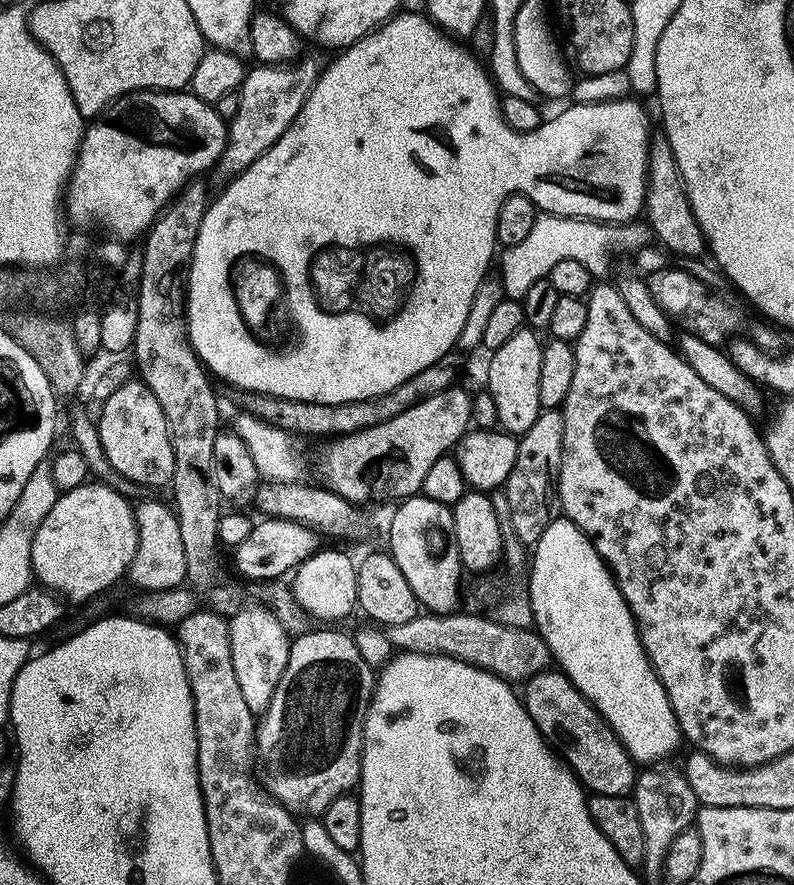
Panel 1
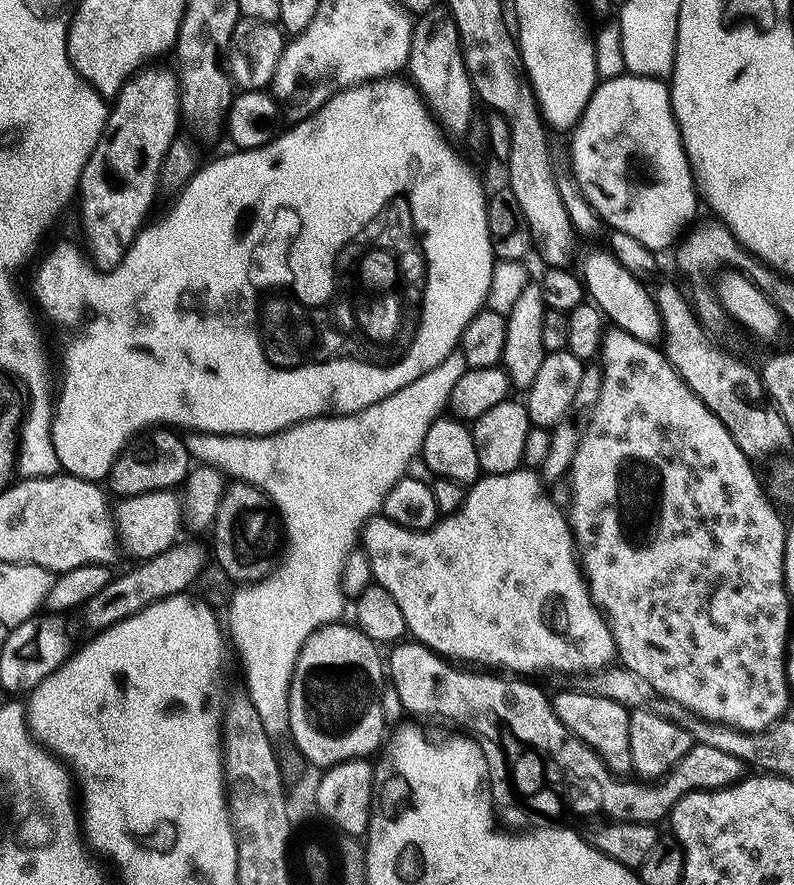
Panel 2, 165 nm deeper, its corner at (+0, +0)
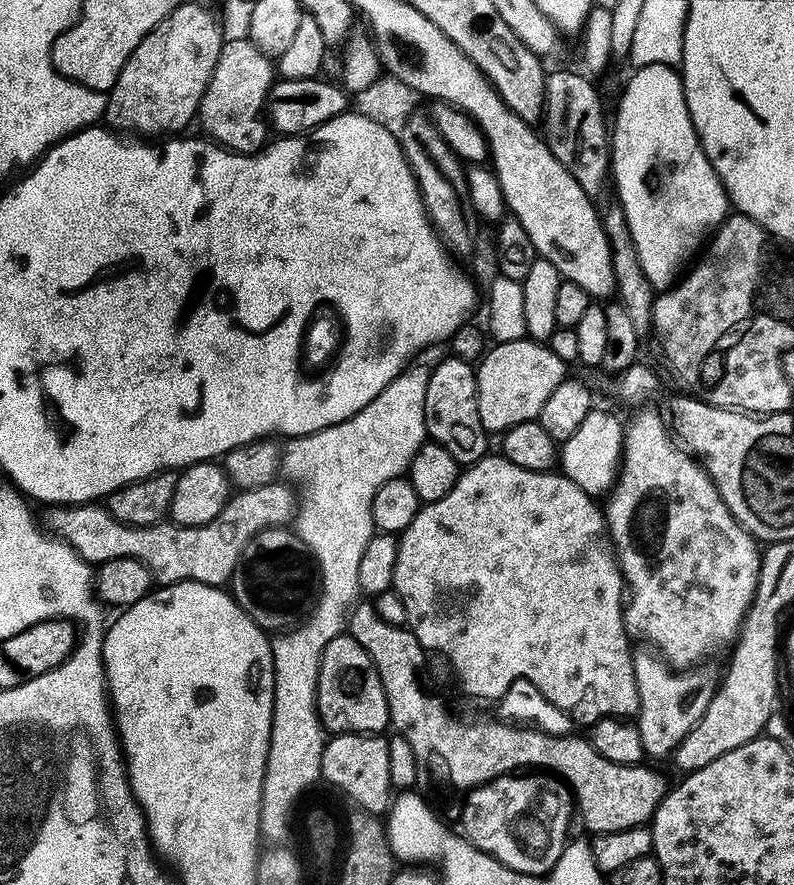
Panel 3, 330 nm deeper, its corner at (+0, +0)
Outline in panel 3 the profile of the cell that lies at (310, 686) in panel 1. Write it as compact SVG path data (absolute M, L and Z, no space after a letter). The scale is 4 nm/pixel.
M347 634L335 636L320 656L316 683L316 713L320 715L320 723L324 725L324 731L328 734L342 732L380 734L385 731L384 727L386 729L389 727L388 703L380 675L368 651L353 636Z

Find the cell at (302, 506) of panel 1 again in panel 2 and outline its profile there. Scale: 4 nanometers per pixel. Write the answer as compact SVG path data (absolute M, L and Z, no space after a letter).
M517 470L490 476L481 475L475 484L467 489L464 502L457 512L445 515L443 519L432 525L427 530L413 530L403 528L388 516L377 514L365 522L362 529L362 550L368 555L370 570L375 583L380 584L388 591L390 598L398 602L402 609L402 618L406 618L408 632L419 643L425 644L432 651L440 653L445 658L456 662L469 660L469 665L484 666L480 664L493 664L493 669L509 668L512 674L528 674L524 672L544 672L549 668L552 672L576 672L589 674L601 671L613 663L616 656L616 644L612 641L612 632L608 629L607 619L598 611L596 602L585 577L582 575L581 565L578 563L577 553L574 551L574 537L568 523L568 517L563 511L552 505L552 500L547 496L545 485L541 477L532 470Z

